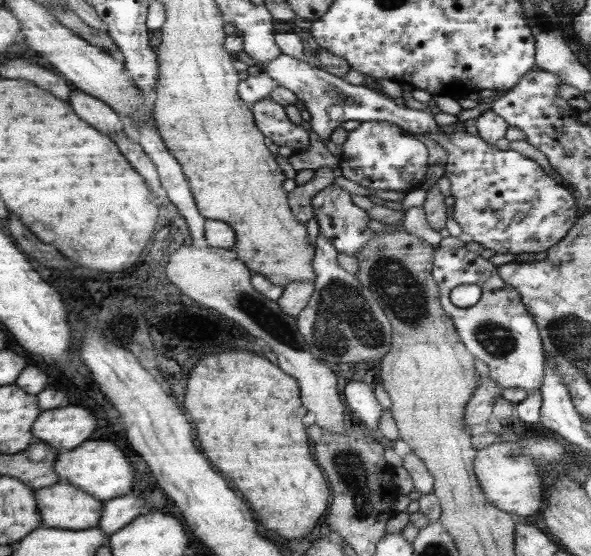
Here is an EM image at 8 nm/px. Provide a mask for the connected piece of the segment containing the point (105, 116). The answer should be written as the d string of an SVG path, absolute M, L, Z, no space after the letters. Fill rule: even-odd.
M78 89L73 90L72 94L74 96L68 102L72 108L76 108L76 112L80 112L80 116L84 116L84 120L88 120L88 124L100 128L108 136L113 132L123 132L122 116L116 114L103 100Z

